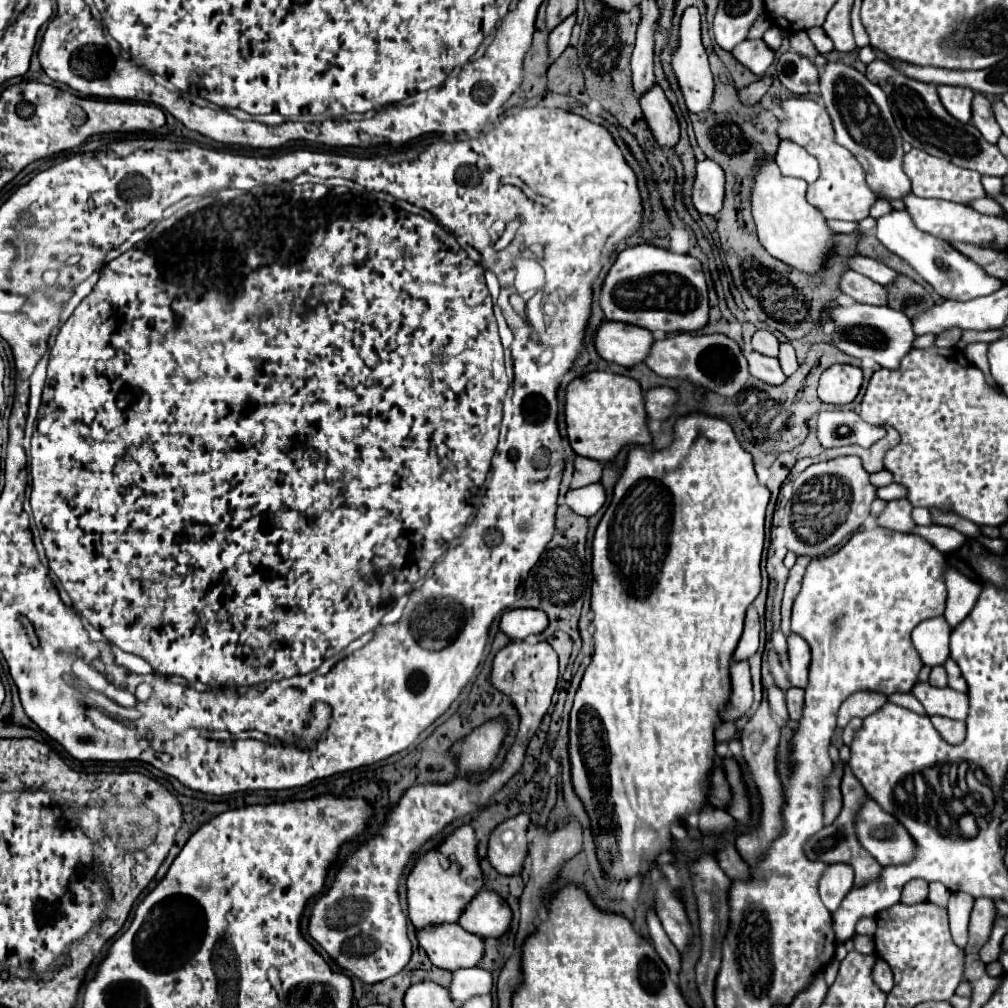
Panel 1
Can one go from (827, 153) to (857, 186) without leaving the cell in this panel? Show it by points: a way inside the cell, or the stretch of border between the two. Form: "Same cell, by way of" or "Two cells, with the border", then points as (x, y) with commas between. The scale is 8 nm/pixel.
Same cell, by way of (842, 184)

